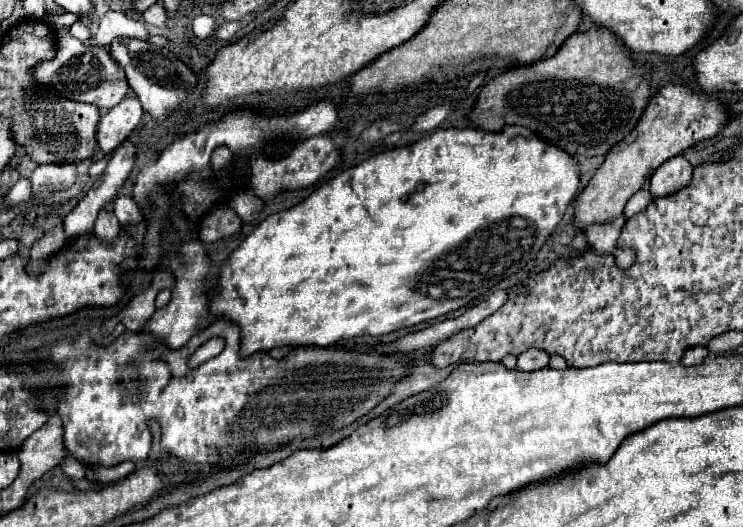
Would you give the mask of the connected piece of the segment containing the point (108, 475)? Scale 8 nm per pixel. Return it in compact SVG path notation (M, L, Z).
M120 463L116 467L108 467L108 469L88 469L86 479L96 479L104 485L114 485L114 483L118 483L120 479L128 477L134 471L136 471L134 463Z

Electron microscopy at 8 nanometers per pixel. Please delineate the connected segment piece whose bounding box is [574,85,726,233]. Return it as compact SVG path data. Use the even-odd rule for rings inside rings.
M666 85L648 101L636 127L624 141L616 143L616 147L608 151L600 169L578 195L574 203L574 225L580 233L584 233L590 225L608 223L620 217L630 195L642 189L642 185L650 181L652 173L664 161L680 155L686 147L692 147L702 139L714 137L722 129L726 121L724 107L718 101L700 95L704 93L692 93L684 85Z

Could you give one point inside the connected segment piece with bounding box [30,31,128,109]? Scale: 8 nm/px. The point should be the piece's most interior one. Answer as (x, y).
(79, 72)

